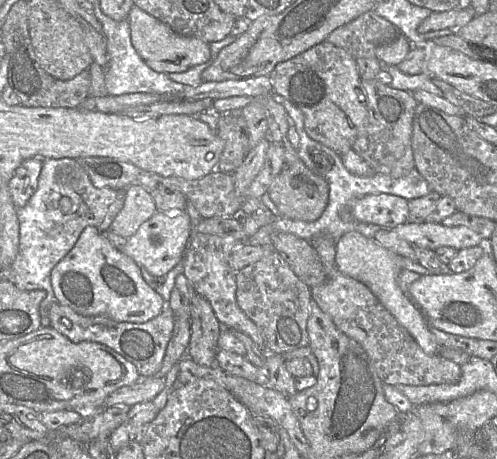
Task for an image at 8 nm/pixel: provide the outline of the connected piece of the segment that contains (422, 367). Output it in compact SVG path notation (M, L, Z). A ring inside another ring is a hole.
M325 235L310 240L327 275L323 284L310 288L311 298L341 332L362 346L381 381L392 386L428 386L458 382L461 377L460 365L439 355L427 355L365 284L337 269L336 241Z

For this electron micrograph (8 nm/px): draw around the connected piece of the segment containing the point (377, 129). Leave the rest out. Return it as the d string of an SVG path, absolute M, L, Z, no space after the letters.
M362 80L368 116L352 149L376 174L400 178L415 168L412 150L412 125L418 102L411 92L399 90L377 80Z

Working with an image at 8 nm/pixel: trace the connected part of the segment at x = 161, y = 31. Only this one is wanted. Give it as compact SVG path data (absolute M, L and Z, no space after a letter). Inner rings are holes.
M134 5L129 12L131 41L145 63L158 73L180 73L207 62L210 57L210 43L195 37L174 32L167 24Z

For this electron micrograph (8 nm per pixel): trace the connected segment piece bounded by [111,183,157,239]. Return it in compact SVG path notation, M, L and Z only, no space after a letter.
M133 183L129 185L125 191L126 199L124 207L114 219L111 231L128 239L135 234L143 222L153 216L153 214L157 211L157 208L151 194L142 185Z

